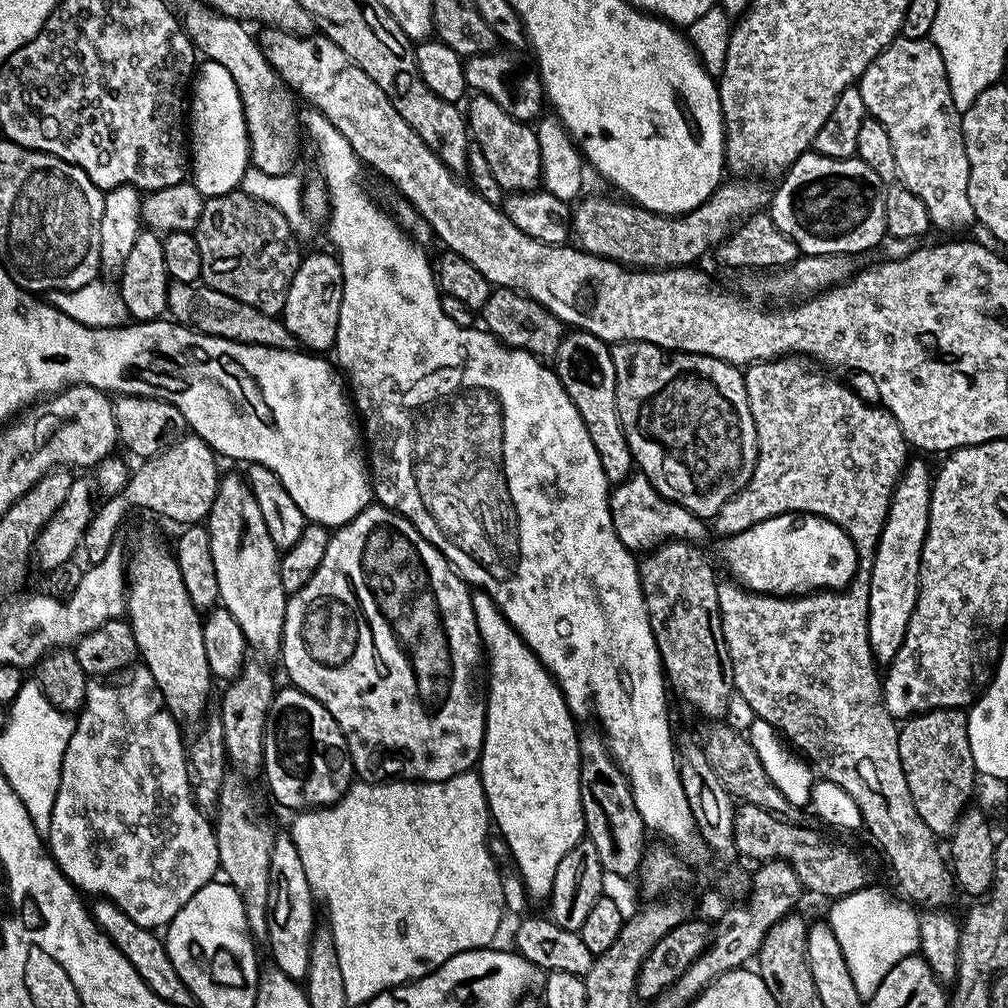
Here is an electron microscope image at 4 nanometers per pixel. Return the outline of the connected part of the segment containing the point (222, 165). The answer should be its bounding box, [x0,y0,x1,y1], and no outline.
[190,59,250,198]

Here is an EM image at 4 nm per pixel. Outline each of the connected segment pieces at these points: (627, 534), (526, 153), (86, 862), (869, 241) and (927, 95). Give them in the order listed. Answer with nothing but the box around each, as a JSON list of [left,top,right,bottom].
[[608,474,705,554],[466,94,541,193],[46,666,220,930],[770,150,885,255],[858,36,976,228]]

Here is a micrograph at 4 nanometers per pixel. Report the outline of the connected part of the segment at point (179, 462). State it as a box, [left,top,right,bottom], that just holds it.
[80,434,222,565]

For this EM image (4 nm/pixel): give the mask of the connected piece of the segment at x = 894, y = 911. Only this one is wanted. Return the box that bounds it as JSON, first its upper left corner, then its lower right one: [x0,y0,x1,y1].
[826,886,920,1001]

